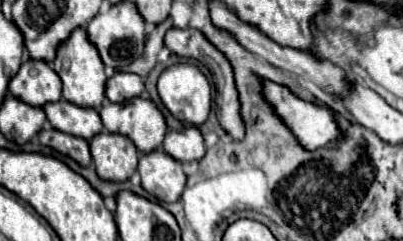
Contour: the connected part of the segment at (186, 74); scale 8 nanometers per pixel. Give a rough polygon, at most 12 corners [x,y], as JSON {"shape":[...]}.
{"shape":[[195,65],[167,67],[157,91],[173,117],[201,125],[211,85]]}

